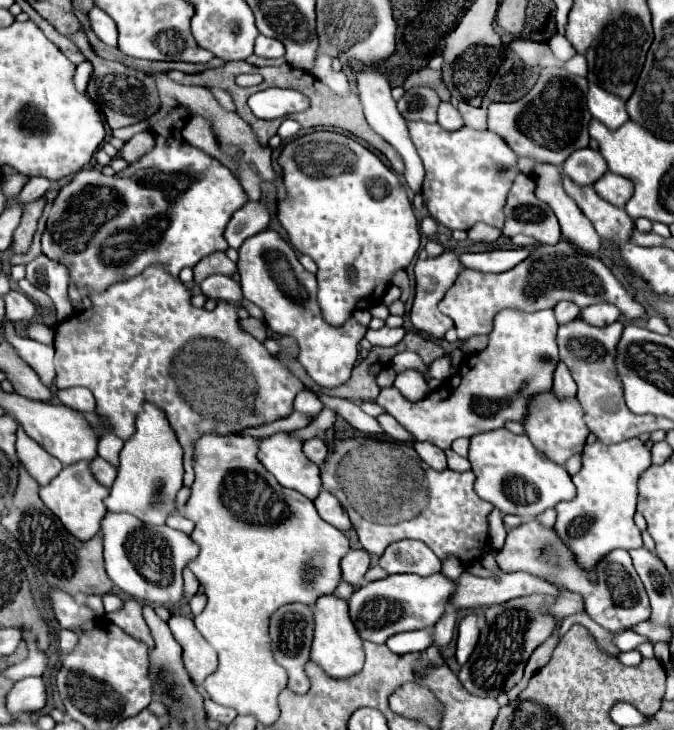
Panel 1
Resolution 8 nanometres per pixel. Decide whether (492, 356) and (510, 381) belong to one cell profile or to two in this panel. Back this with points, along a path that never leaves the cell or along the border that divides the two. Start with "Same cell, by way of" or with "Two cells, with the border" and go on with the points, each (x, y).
Same cell, by way of (502, 369)

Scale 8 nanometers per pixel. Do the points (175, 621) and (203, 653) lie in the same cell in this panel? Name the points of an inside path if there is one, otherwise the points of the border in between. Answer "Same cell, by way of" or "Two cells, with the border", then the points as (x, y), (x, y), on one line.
Same cell, by way of (191, 638)

